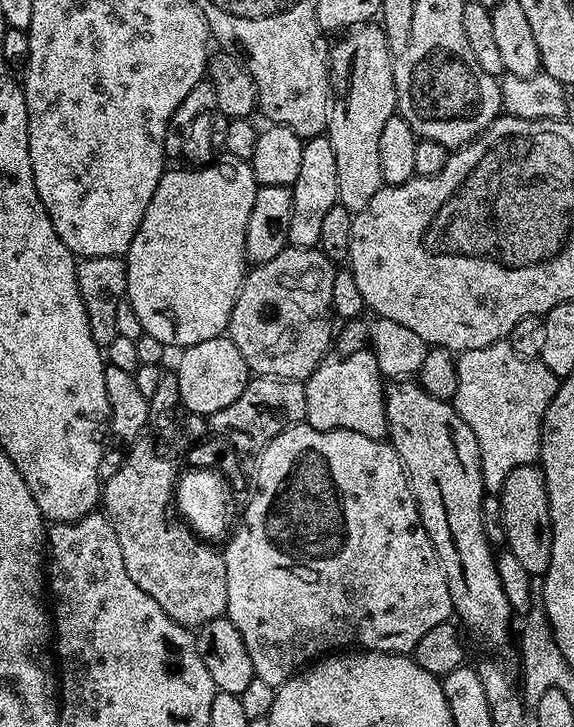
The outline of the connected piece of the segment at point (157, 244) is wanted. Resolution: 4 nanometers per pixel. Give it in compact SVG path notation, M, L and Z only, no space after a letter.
M224 154L213 159L203 166L185 166L165 171L163 178L158 182L158 190L154 190L154 198L150 198L150 206L146 206L146 214L134 234L126 253L128 265L128 295L126 302L134 306L134 314L138 314L138 322L142 322L144 334L157 339L160 344L183 350L194 346L198 342L206 342L206 338L223 336L228 331L230 314L234 310L234 302L244 284L246 275L246 222L250 222L250 209L254 206L254 194L258 187L254 178L254 170L247 160L239 160Z

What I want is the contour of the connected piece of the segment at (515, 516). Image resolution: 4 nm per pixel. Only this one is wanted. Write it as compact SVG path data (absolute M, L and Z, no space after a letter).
M534 463L510 470L510 475L506 478L506 482L502 482L498 495L502 502L504 544L507 552L518 558L520 565L523 565L523 569L528 571L531 577L543 577L550 566L550 550L552 549L550 502L544 469L539 463Z

